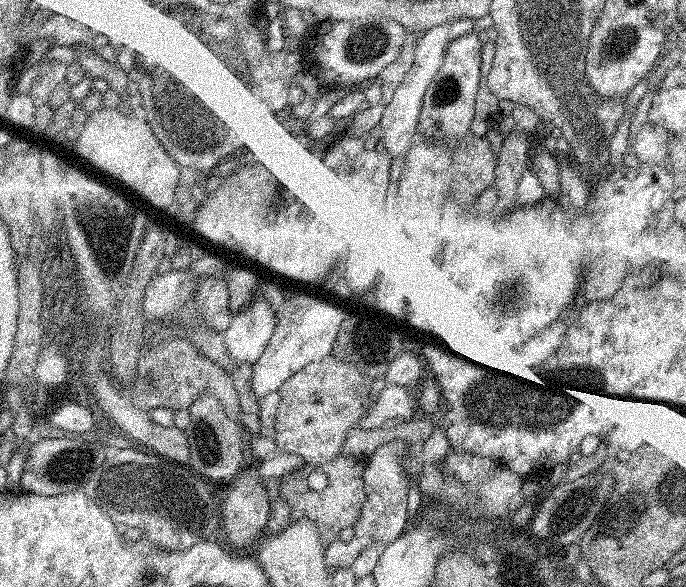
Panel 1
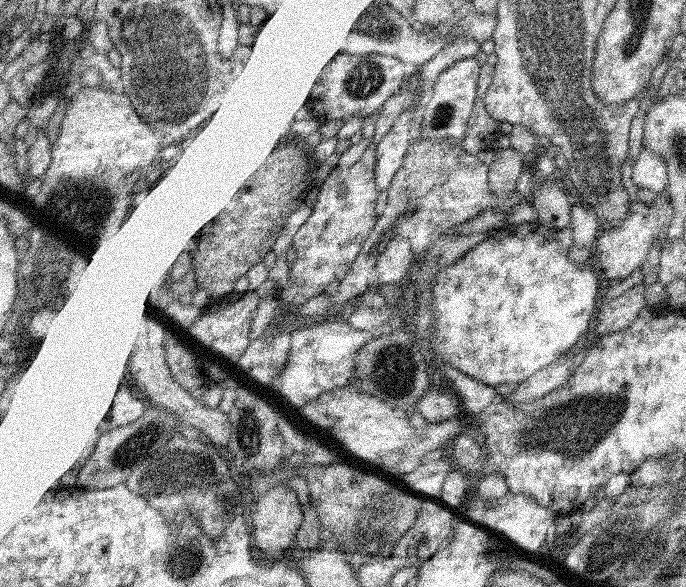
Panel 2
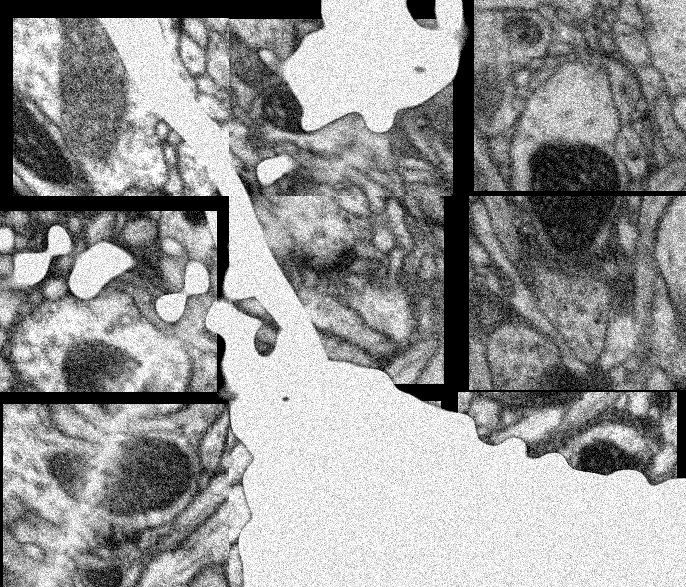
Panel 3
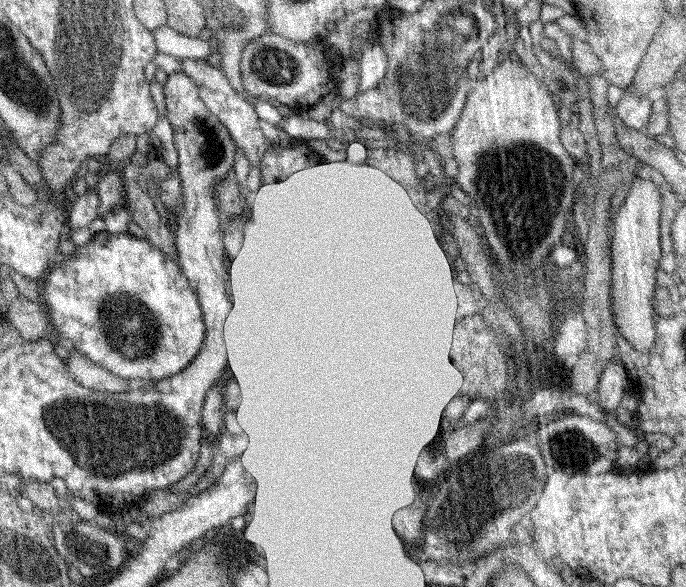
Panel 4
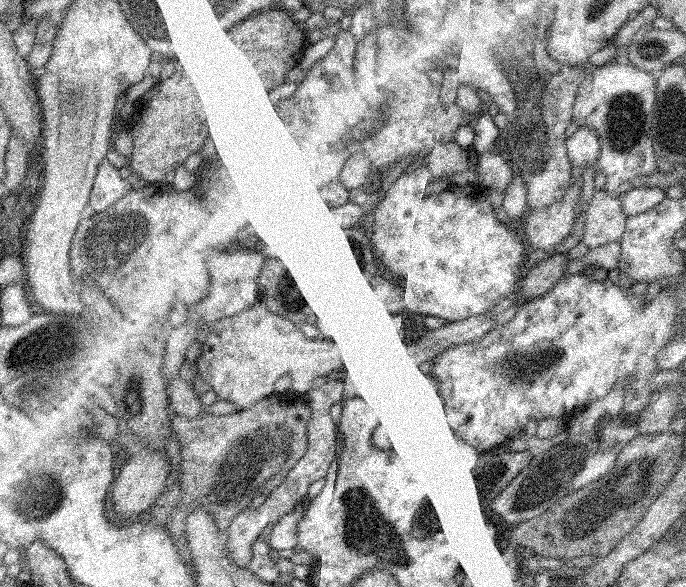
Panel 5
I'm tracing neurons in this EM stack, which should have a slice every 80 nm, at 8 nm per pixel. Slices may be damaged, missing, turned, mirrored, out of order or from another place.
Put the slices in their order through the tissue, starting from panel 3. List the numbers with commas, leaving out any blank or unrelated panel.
3, 4, 1, 2, 5

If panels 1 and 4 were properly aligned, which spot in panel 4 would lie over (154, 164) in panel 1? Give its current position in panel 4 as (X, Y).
(469, 130)

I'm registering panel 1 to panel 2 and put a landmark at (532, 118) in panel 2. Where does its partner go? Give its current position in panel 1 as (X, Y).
(533, 98)

